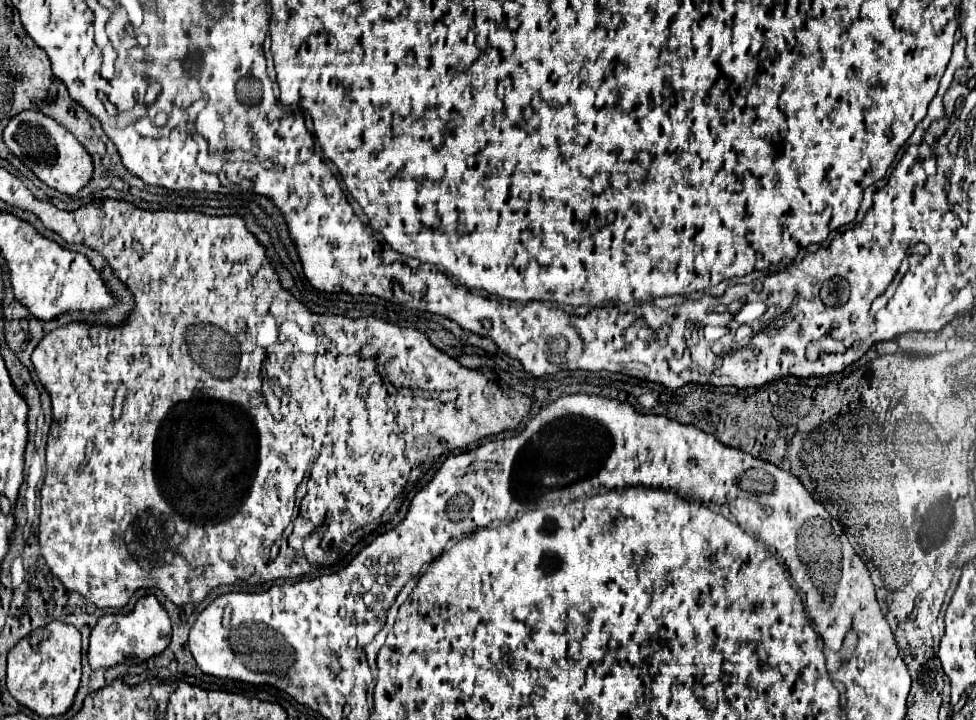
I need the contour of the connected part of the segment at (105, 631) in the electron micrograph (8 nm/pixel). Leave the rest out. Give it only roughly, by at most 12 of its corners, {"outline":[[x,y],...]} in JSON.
{"outline":[[148,594],[106,614],[90,636],[96,668],[144,662],[172,638],[168,612]]}

